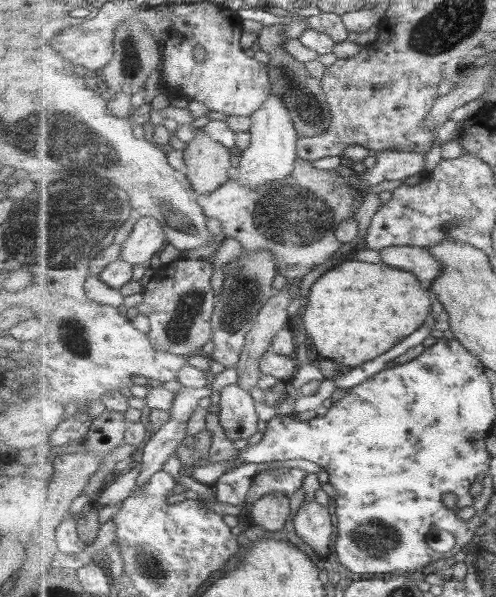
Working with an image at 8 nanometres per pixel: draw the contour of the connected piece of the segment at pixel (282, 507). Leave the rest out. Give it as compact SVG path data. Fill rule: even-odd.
M273 492L263 496L253 504L251 516L255 522L266 530L277 532L283 530L291 518L291 498L285 492Z

